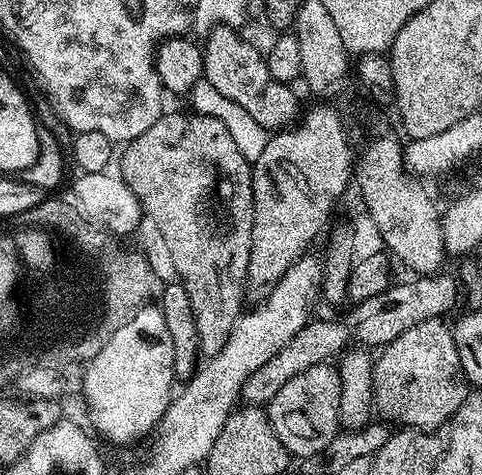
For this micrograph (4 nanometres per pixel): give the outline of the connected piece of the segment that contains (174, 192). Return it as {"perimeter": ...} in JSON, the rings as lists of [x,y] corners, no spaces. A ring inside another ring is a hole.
{"perimeter":[[[174,111],[171,113],[163,113],[156,121],[156,125],[152,125],[152,129],[147,129],[145,133],[140,133],[140,137],[136,137],[132,142],[125,144],[120,151],[120,163],[122,159],[122,168],[120,174],[122,180],[129,185],[132,193],[136,193],[136,197],[140,201],[145,218],[154,222],[156,230],[162,234],[162,239],[166,242],[166,251],[170,254],[170,263],[174,266],[177,278],[188,293],[188,301],[192,305],[192,317],[196,321],[196,333],[198,334],[198,349],[203,356],[218,355],[220,349],[224,349],[224,345],[228,341],[228,337],[232,333],[232,329],[236,325],[236,321],[244,314],[244,306],[242,302],[248,296],[248,288],[246,285],[246,270],[248,269],[248,257],[252,253],[252,225],[254,224],[254,190],[252,189],[252,170],[251,160],[244,157],[244,153],[240,153],[240,149],[236,145],[236,141],[232,141],[232,133],[228,133],[228,128],[220,121],[216,121],[216,117],[208,117],[197,113],[189,113],[185,115],[182,111]]]}

